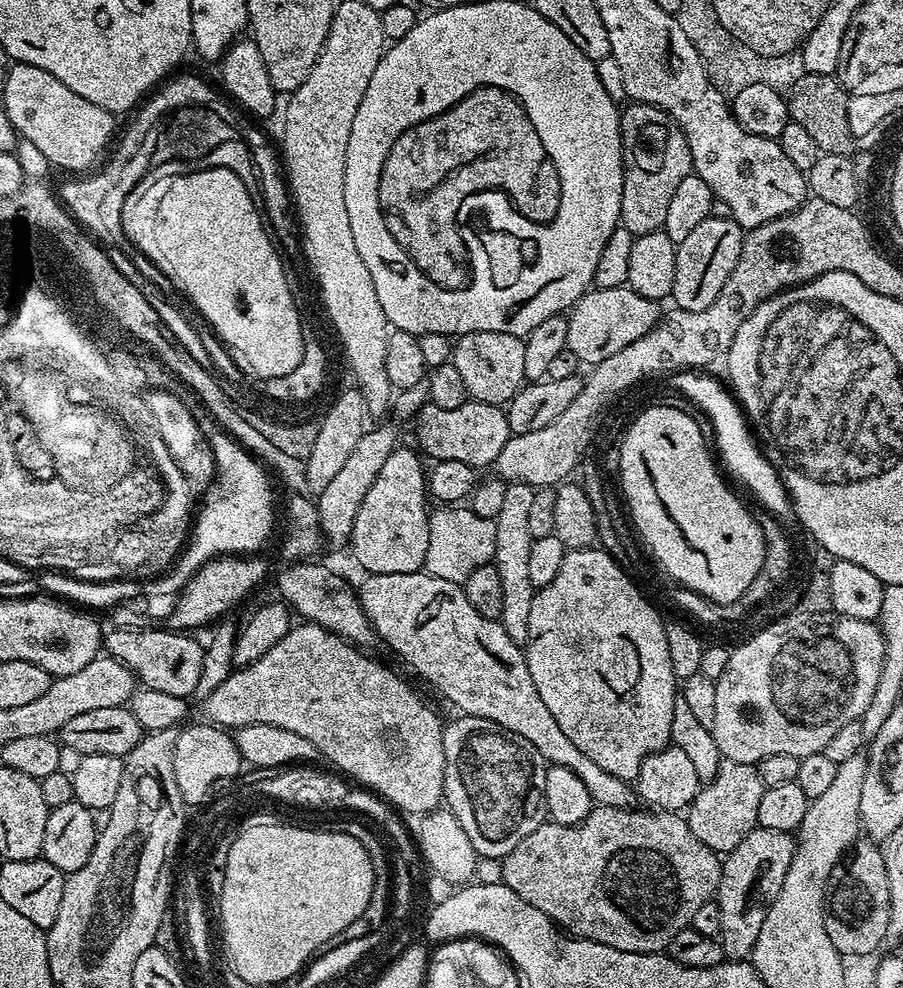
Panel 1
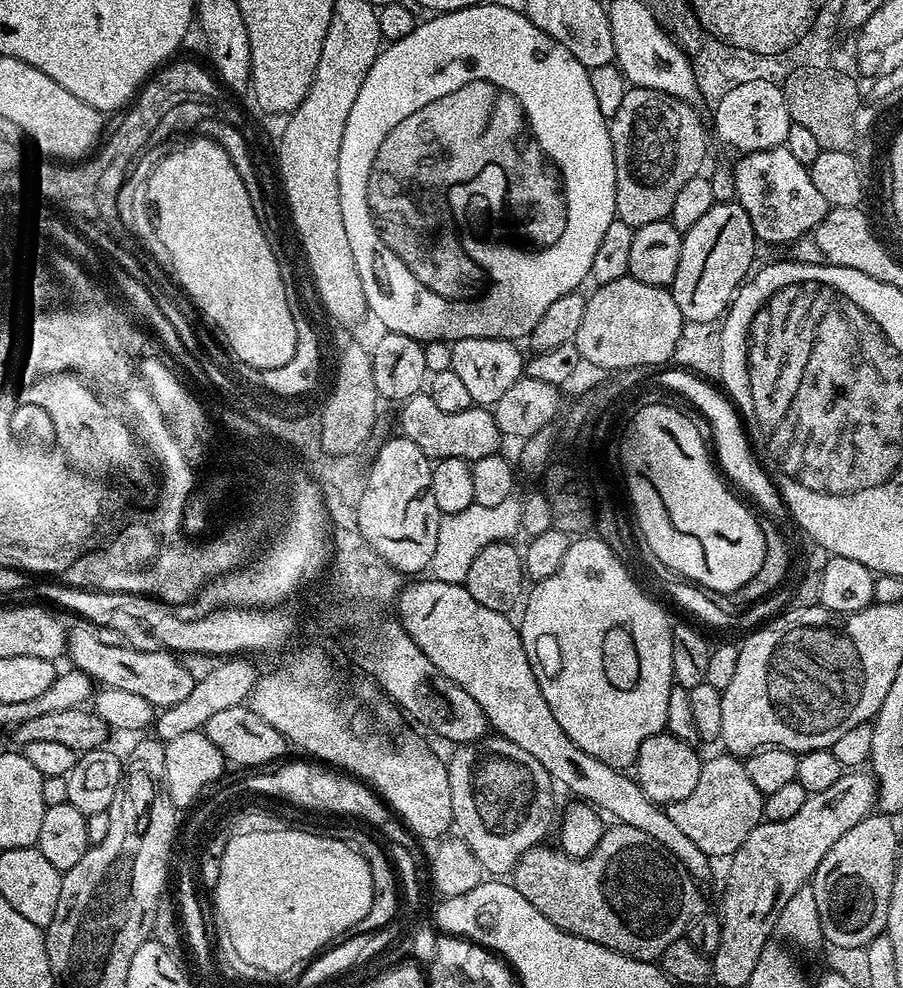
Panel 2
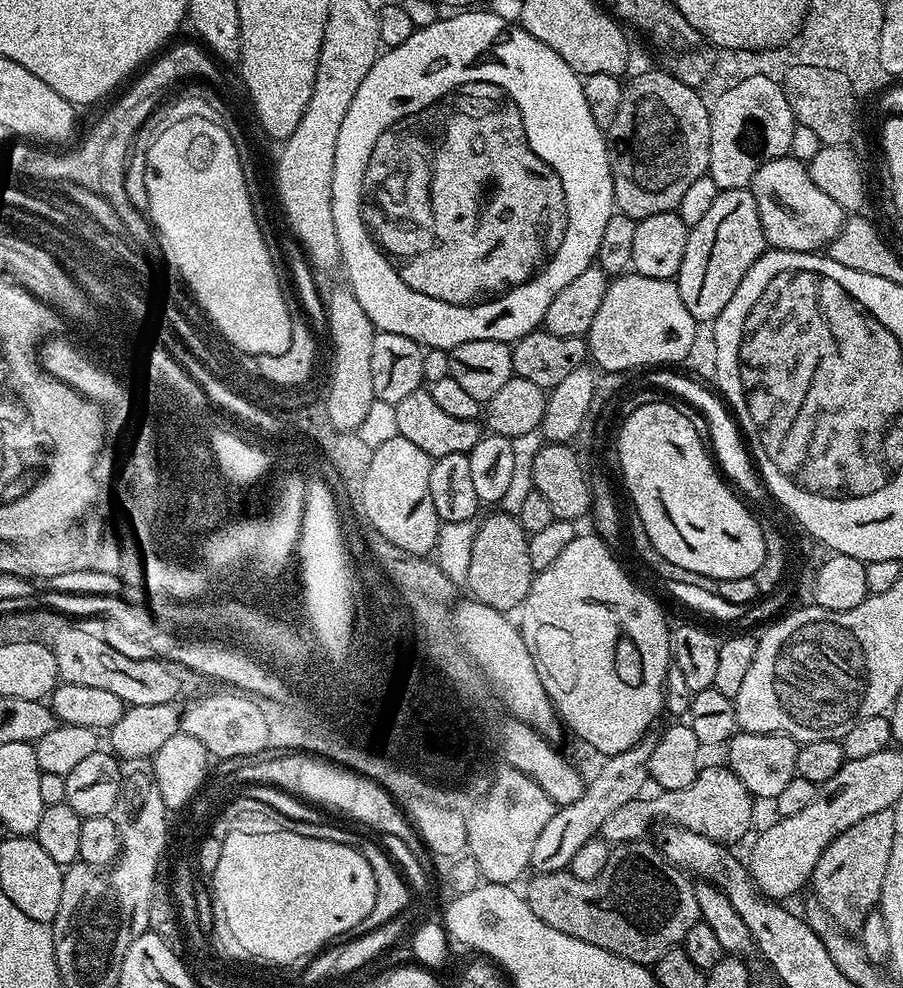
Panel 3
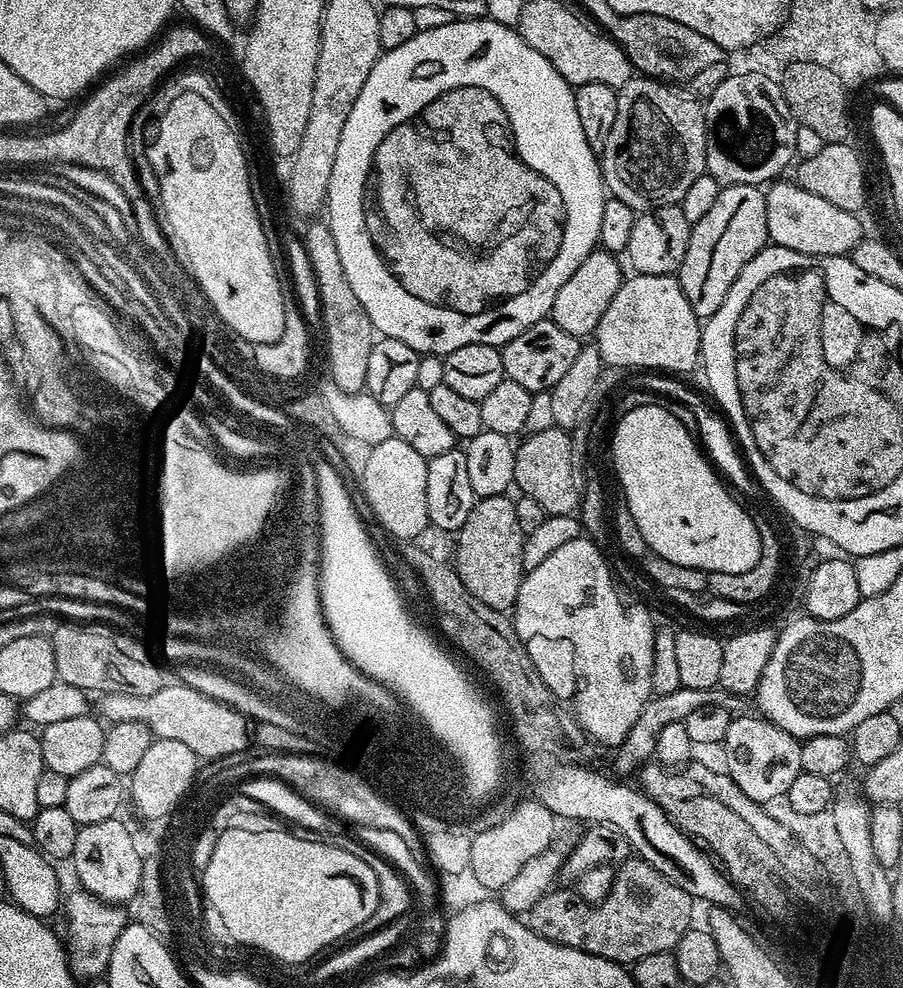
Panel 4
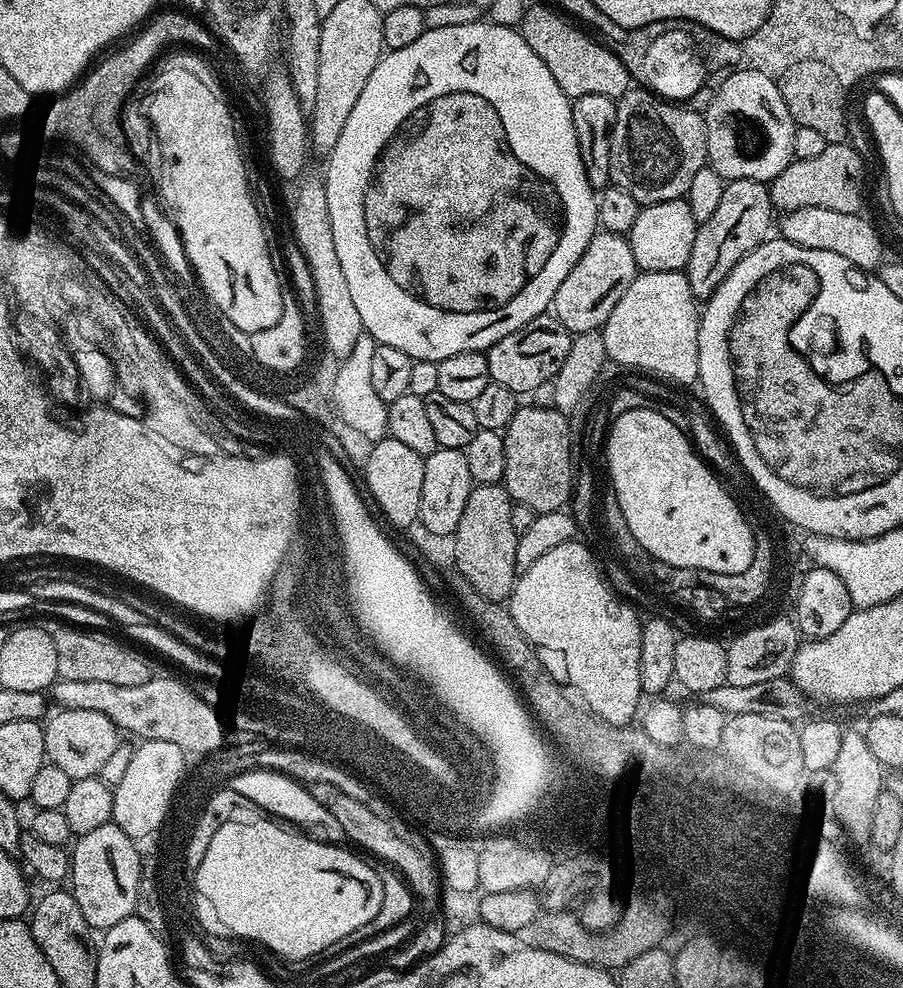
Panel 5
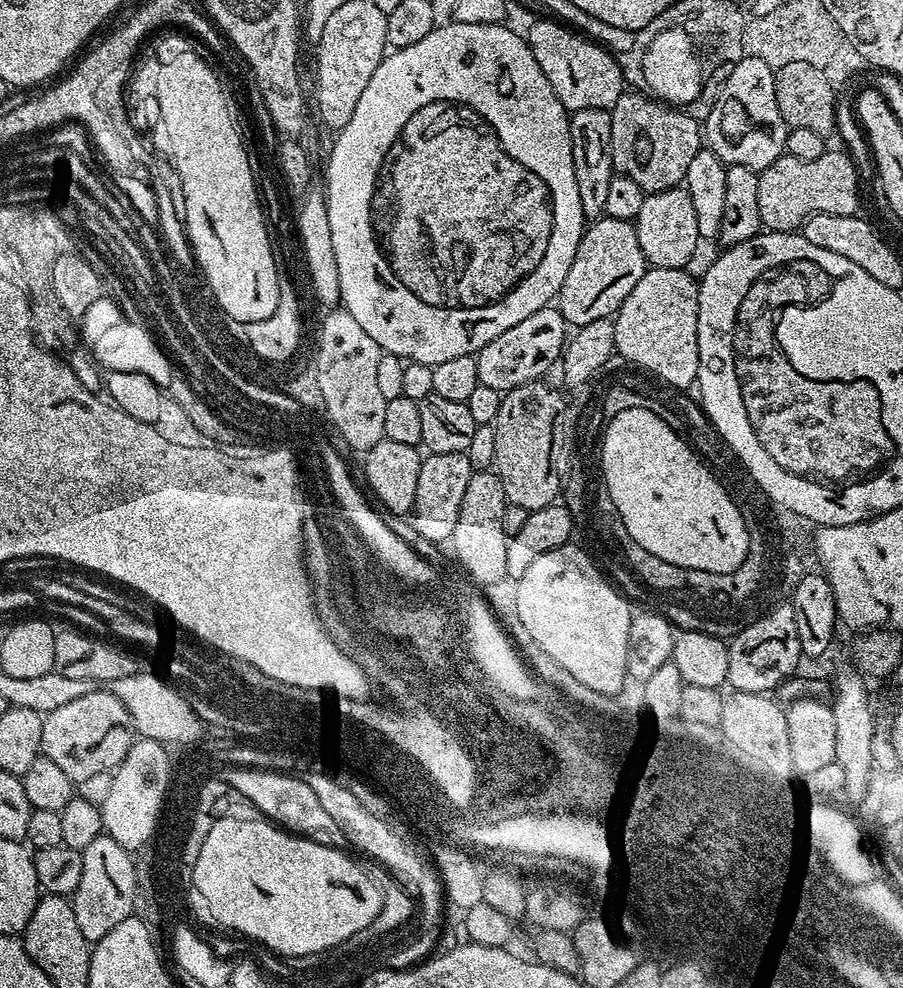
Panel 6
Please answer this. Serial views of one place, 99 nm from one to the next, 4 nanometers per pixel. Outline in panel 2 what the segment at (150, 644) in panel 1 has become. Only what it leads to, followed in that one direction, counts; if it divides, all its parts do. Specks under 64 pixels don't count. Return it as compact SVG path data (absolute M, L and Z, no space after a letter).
M76 622L80 624L71 625L70 628L70 647L66 653L67 659L70 661L71 667L82 670L86 675L91 676L93 681L105 688L117 688L118 690L126 690L129 694L139 694L142 698L146 698L155 709L163 710L174 706L178 702L183 702L190 690L194 690L197 679L192 676L190 668L187 667L185 661L179 655L173 654L167 650L151 650L147 647L131 648L124 642L119 644L111 644L108 640L96 636L97 625L92 622Z

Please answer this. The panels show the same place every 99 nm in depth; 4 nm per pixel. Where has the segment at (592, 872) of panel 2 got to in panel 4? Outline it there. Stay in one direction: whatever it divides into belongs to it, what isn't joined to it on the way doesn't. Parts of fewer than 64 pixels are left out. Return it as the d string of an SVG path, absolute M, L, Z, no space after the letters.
M625 859L616 868L610 894L606 894L599 904L587 904L575 891L568 889L567 892L557 887L545 893L526 913L528 927L550 942L625 966L631 966L642 958L650 958L650 954L672 952L682 934L693 927L693 897L645 860L631 859Z

